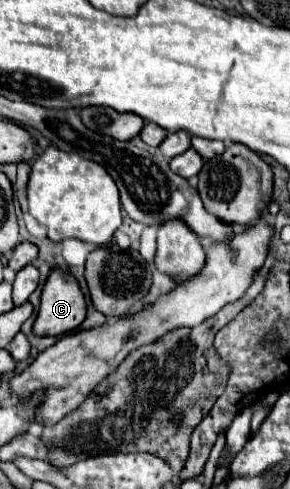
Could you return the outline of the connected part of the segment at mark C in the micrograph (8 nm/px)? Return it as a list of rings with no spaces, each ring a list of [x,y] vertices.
[[[53,269],[43,293],[33,333],[39,337],[57,337],[73,331],[85,319],[85,299],[77,279],[71,273]]]

